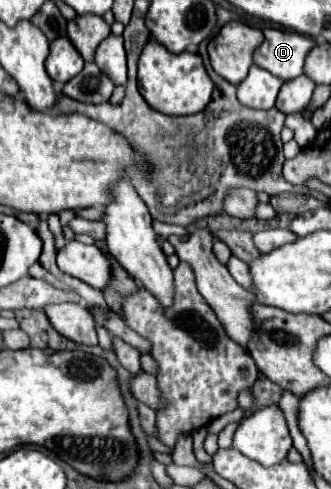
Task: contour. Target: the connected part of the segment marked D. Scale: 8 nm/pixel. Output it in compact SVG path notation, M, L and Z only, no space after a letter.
M267 28L265 40L253 52L253 62L281 80L293 80L303 74L303 64L315 42L289 30Z

